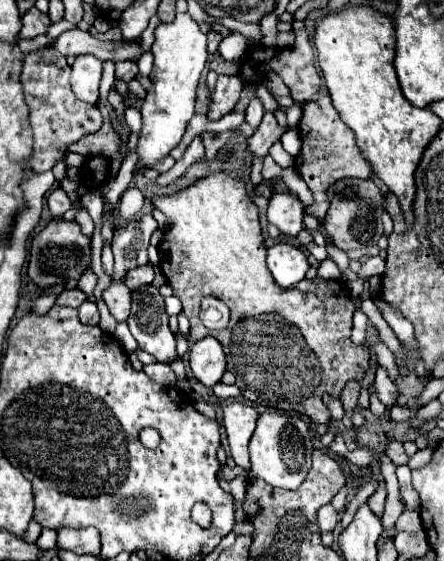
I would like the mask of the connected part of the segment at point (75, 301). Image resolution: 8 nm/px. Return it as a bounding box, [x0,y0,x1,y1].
[57,289,87,307]

